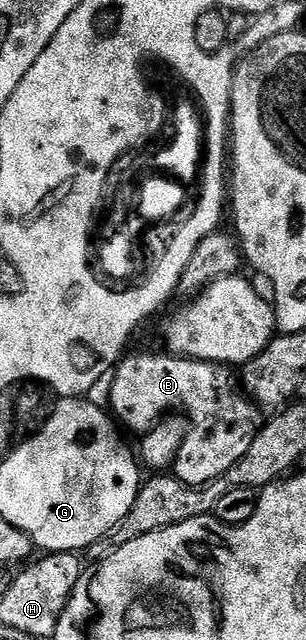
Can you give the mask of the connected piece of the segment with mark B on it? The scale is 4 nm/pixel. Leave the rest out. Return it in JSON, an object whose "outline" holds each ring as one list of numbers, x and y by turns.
{"outline":[[168,352,160,353,130,353,122,357,111,374,113,383,109,386,108,409,126,431,141,430,140,432,152,430,154,425,170,412,180,412,189,427,183,440,183,448,179,448,179,456,173,461,171,470,183,484,203,487,208,482,219,480,219,476,231,472,231,468,235,468,235,464,239,464,239,460,247,456,247,448,251,448,251,440,255,440,259,429,258,423,253,423,255,408,250,399,235,385,235,374,230,367,215,362,200,362,194,358,179,358]]}

